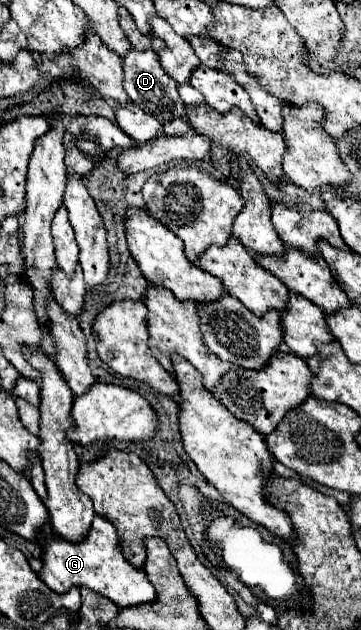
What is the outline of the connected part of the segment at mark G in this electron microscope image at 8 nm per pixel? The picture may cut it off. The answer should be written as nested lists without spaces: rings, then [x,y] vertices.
[[[97,517],[93,519],[91,531],[81,543],[69,543],[51,537],[45,553],[43,553],[43,571],[41,579],[45,585],[55,593],[67,593],[71,587],[89,587],[101,597],[111,599],[119,609],[131,605],[151,605],[155,603],[155,587],[143,573],[143,569],[133,567],[119,545],[117,529],[107,519]]]

